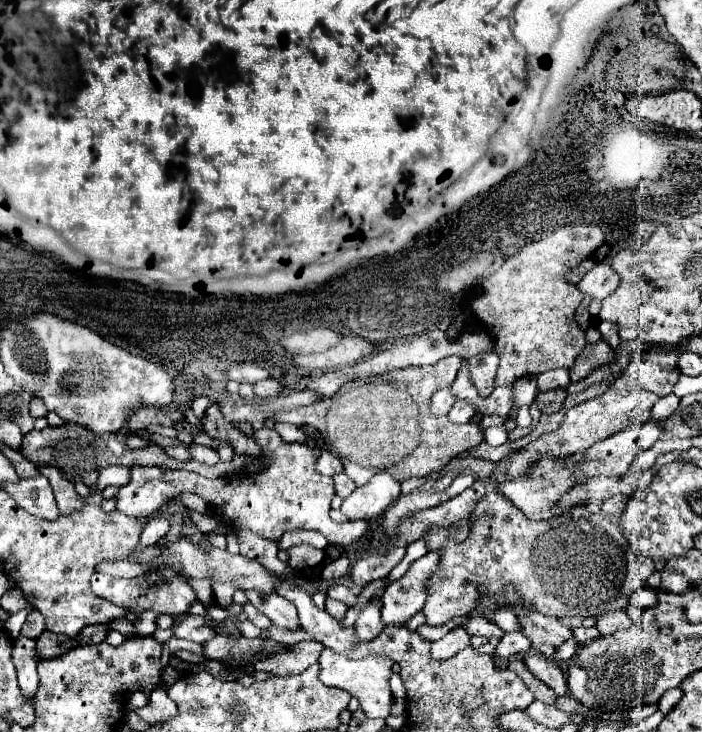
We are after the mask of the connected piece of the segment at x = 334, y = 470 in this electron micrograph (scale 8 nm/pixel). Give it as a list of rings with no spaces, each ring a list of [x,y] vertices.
[[[321,449],[321,455],[317,459],[317,471],[321,475],[337,475],[337,473],[343,471],[343,465],[341,465],[341,461],[339,461],[337,455]]]

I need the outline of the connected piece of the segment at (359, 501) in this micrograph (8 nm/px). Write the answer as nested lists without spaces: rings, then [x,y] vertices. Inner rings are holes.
[[[377,473],[367,485],[357,487],[341,505],[347,519],[373,519],[379,517],[401,495],[399,481],[389,473]]]

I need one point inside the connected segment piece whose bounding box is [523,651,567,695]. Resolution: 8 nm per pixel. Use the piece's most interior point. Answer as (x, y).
(549, 672)

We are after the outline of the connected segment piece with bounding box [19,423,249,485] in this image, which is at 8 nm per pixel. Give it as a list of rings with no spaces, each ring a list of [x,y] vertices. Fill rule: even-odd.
[[[67,423],[61,427],[45,427],[43,431],[33,429],[31,433],[27,433],[23,437],[23,443],[19,447],[19,451],[23,453],[25,459],[29,459],[31,463],[35,463],[37,467],[41,465],[51,465],[61,469],[61,475],[69,481],[81,481],[85,485],[95,485],[99,471],[107,465],[167,465],[169,469],[185,469],[185,471],[195,471],[207,477],[227,477],[233,475],[237,471],[241,471],[245,467],[245,463],[249,461],[249,457],[245,455],[233,455],[231,461],[219,461],[215,465],[203,465],[197,461],[177,461],[171,459],[163,453],[163,449],[159,445],[147,445],[143,449],[129,449],[125,445],[123,439],[119,439],[115,433],[103,433],[103,435],[95,435],[89,429],[85,429],[83,425],[75,425],[75,423]]]

